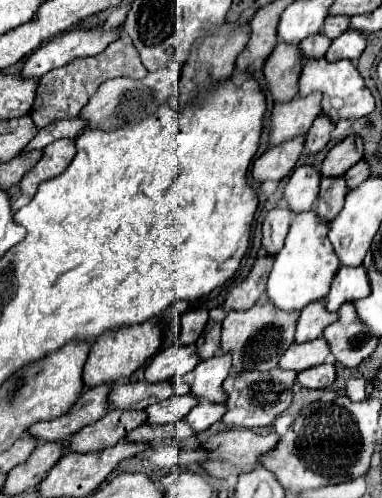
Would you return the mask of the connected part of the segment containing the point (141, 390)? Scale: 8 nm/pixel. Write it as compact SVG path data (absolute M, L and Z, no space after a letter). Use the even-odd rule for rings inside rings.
M171 381L163 383L127 383L127 385L115 385L109 391L109 407L121 409L121 411L137 411L145 409L151 403L165 401L173 395Z

